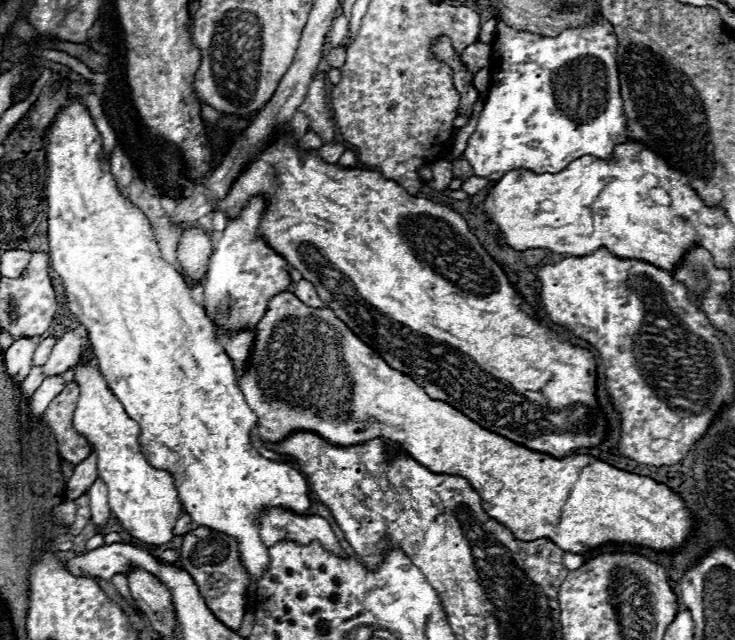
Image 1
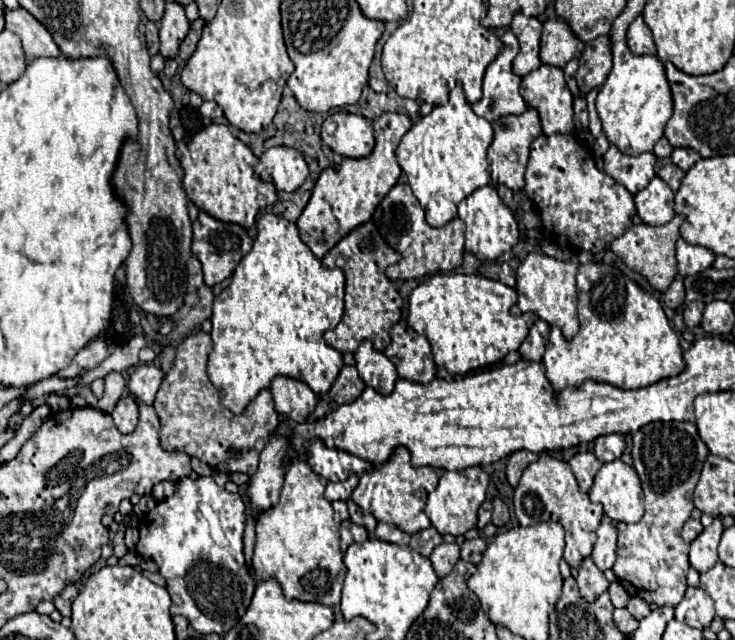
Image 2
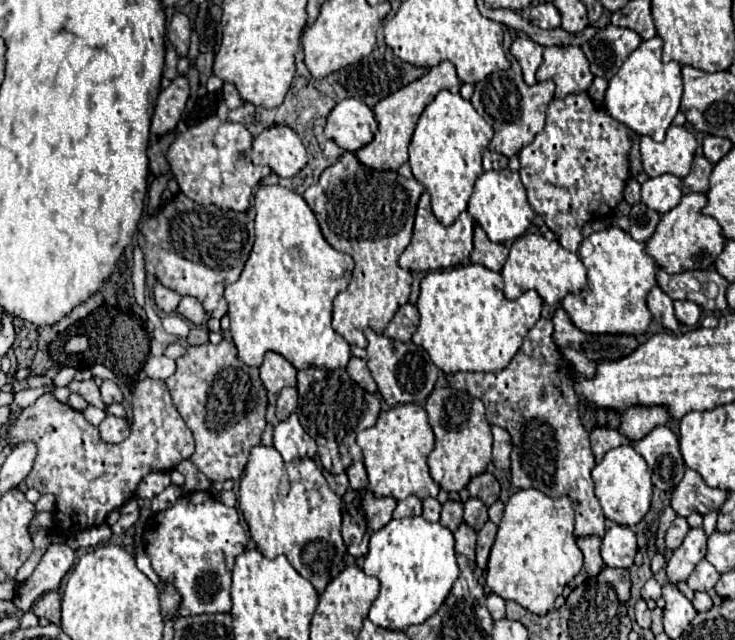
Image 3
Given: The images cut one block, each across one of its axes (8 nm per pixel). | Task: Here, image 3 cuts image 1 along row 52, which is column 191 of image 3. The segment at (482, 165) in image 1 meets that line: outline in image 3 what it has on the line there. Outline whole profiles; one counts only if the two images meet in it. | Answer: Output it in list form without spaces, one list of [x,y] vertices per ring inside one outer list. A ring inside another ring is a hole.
[[[186,492],[172,508],[160,510],[146,522],[144,544],[152,570],[182,596],[180,616],[230,612],[234,558],[244,552],[248,544],[236,508],[224,506],[208,496],[208,492]]]

